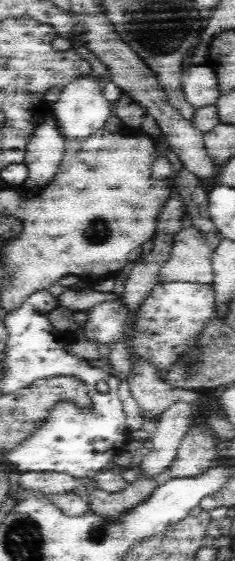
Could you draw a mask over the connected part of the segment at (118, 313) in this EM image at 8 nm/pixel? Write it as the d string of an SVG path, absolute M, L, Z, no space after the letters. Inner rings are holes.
M97 303L87 309L87 317L83 323L83 337L95 345L107 345L113 349L125 329L127 319L127 307L125 303Z

